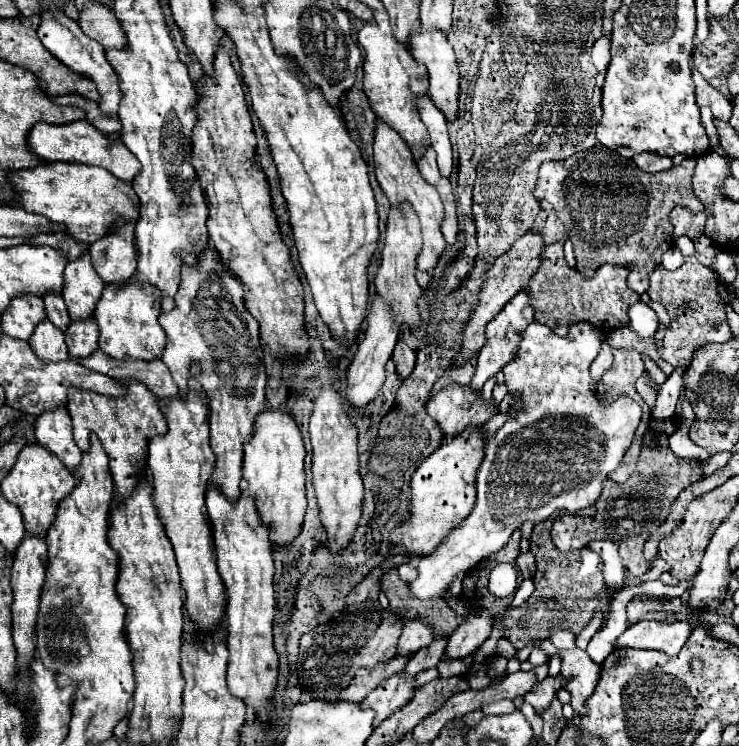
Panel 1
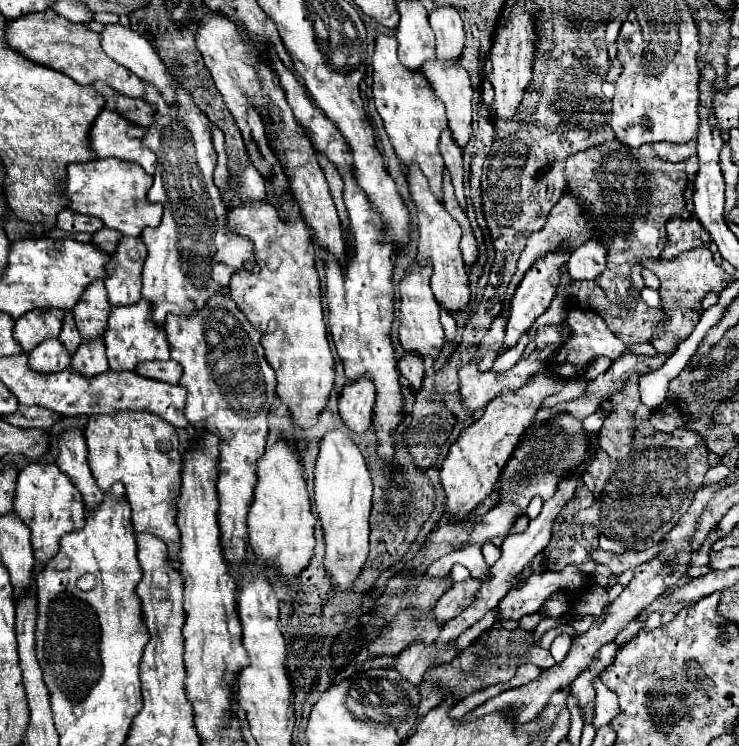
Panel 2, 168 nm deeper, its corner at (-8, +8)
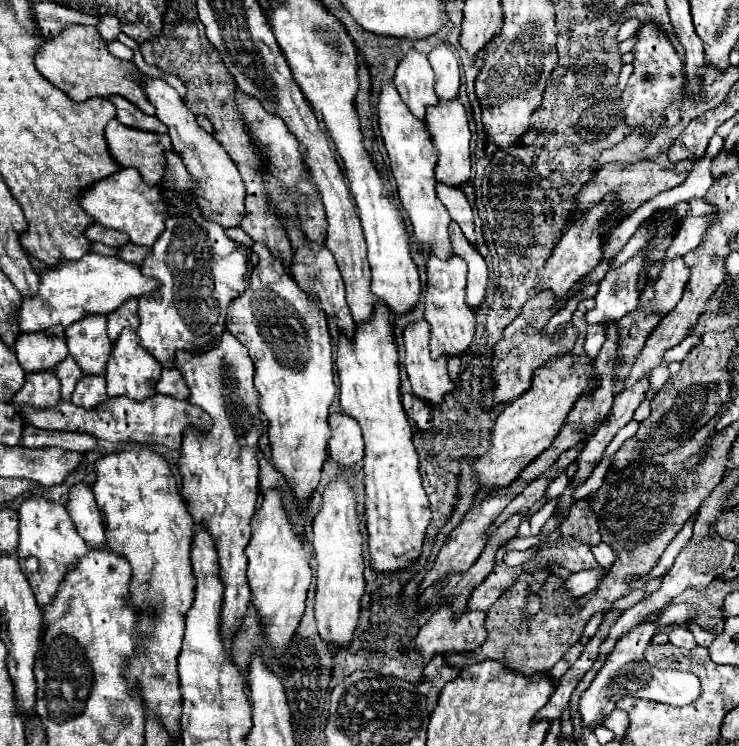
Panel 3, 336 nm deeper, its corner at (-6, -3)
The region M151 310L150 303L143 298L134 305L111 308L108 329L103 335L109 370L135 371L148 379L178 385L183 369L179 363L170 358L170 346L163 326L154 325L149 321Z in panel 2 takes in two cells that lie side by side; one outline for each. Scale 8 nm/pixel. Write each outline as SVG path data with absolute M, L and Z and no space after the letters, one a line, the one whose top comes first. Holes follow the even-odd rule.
M143 298L134 305L111 308L108 329L103 335L109 370L135 371L138 364L143 362L171 359L170 346L163 326L154 325L149 321L151 310L150 303Z
M168 359L168 361L143 362L138 364L135 372L148 379L155 379L170 385L178 385L182 378L183 369L174 359Z

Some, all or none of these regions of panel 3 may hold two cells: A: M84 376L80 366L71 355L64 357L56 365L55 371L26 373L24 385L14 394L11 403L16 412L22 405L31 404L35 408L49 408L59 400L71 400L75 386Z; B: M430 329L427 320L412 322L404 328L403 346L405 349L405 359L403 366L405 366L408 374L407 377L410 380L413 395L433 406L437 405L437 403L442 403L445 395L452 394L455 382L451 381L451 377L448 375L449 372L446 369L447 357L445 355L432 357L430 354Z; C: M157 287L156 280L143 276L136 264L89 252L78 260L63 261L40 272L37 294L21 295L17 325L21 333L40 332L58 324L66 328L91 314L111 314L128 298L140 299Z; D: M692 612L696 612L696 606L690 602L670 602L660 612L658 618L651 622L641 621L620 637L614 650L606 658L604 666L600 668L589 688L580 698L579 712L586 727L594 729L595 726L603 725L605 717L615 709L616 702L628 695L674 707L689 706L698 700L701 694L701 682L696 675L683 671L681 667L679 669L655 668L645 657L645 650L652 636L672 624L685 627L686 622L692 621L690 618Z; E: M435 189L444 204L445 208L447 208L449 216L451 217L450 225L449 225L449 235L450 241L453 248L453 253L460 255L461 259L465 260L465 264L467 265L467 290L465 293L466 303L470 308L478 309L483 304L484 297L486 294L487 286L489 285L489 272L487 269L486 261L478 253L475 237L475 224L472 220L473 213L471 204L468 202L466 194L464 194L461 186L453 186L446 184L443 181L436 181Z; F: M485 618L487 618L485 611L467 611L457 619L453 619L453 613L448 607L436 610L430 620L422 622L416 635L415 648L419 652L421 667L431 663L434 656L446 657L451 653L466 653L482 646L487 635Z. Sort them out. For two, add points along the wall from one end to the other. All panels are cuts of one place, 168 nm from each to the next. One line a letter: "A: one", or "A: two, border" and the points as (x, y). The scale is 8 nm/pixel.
A: two, border (55, 371), (54, 373), (60, 385), (61, 398)
B: one
C: one
D: one
E: two, border (451, 219), (459, 226), (463, 235), (473, 245)
F: one

